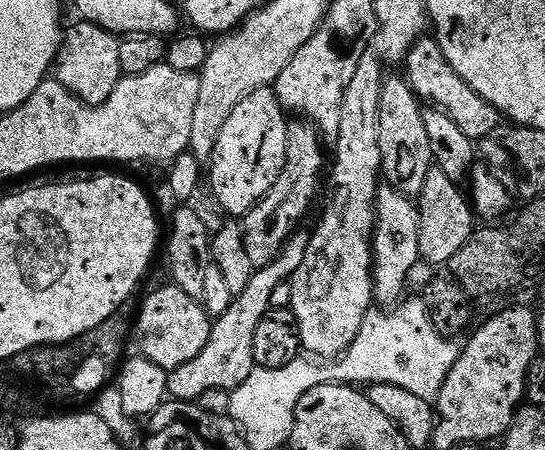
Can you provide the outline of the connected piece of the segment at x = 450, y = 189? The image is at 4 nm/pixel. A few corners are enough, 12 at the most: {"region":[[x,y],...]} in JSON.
{"region":[[432,165],[417,197],[419,256],[446,266],[475,230],[458,182]]}

